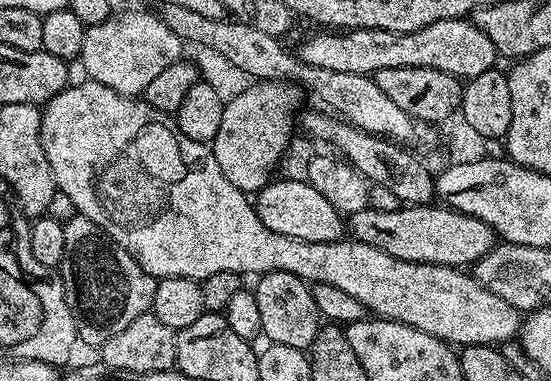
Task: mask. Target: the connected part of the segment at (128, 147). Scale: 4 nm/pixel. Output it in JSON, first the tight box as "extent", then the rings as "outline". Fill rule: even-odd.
{"extent":[39,82,521,347],"outline":[[[82,82],[76,87],[75,84],[68,85],[42,108],[43,120],[39,130],[41,145],[45,149],[45,157],[49,157],[55,186],[69,196],[78,214],[83,215],[89,221],[93,221],[93,225],[97,225],[103,230],[108,239],[112,239],[119,247],[124,247],[139,262],[141,269],[145,269],[149,274],[159,279],[185,277],[186,279],[202,281],[205,277],[213,277],[213,273],[237,273],[240,277],[248,277],[247,275],[258,277],[270,271],[284,271],[306,279],[308,284],[333,285],[335,288],[343,290],[344,293],[349,293],[349,297],[357,297],[357,301],[366,305],[374,316],[381,319],[392,319],[398,323],[409,325],[413,329],[421,329],[425,333],[452,345],[462,345],[463,347],[500,345],[503,342],[514,340],[518,336],[521,330],[521,313],[519,310],[513,305],[509,305],[509,301],[501,301],[501,297],[497,297],[497,293],[489,293],[489,289],[485,289],[485,285],[478,283],[474,274],[468,273],[466,270],[457,267],[442,267],[436,263],[401,261],[397,257],[389,257],[389,253],[381,253],[381,249],[373,249],[373,245],[358,243],[356,239],[350,237],[344,237],[330,243],[329,241],[301,241],[297,237],[285,237],[281,233],[273,233],[263,224],[261,217],[257,217],[248,192],[237,189],[237,185],[233,185],[233,181],[229,181],[229,177],[225,177],[225,173],[221,173],[221,165],[217,165],[214,150],[206,143],[198,143],[181,134],[179,126],[175,124],[174,118],[168,112],[153,109],[148,103],[144,103],[142,98],[118,95],[113,89],[109,89],[100,83]]]}

